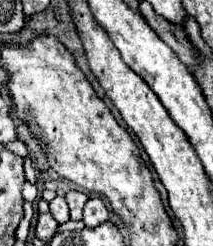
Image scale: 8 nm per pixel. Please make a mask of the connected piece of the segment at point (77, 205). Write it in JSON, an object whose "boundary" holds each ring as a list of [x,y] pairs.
{"boundary":[[[68,191],[66,201],[70,205],[70,219],[80,221],[82,219],[82,209],[84,209],[84,205],[88,201],[88,195],[80,193],[80,191]]]}

